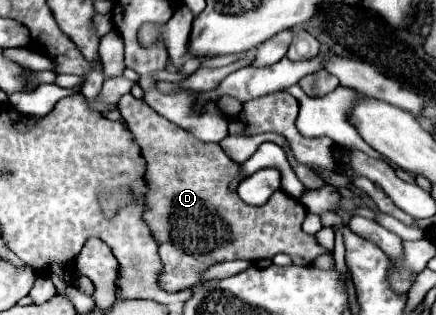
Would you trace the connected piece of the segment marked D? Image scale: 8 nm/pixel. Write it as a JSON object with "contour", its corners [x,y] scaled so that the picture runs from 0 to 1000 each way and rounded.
{"contour":[[[284,302],[271,321],[271,352],[330,473],[335,568],[344,587],[330,702],[362,765],[372,829],[362,898],[376,924],[436,917],[463,886],[477,848],[509,829],[601,829],[624,822],[633,803],[656,803],[679,841],[716,841],[729,810],[750,803],[722,749],[693,733],[702,663],[688,638],[651,606],[633,606],[610,651],[569,657],[528,606],[528,581],[550,556],[550,530],[500,454],[450,441],[303,302]]]}

